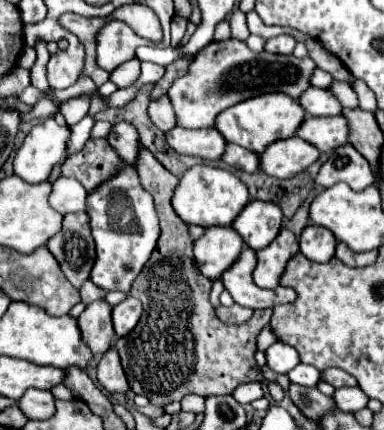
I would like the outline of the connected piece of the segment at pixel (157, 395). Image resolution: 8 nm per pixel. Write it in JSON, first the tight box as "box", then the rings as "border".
{"box":[114,149,272,407],"border":[[[142,149],[140,157],[138,157],[138,175],[140,175],[142,187],[154,197],[156,213],[160,219],[160,239],[156,243],[156,249],[152,251],[152,257],[148,259],[148,263],[144,265],[144,269],[140,271],[140,275],[136,277],[136,281],[130,289],[130,295],[142,301],[144,313],[142,313],[138,325],[132,329],[132,333],[126,335],[124,339],[118,339],[114,345],[122,359],[126,377],[130,379],[130,389],[136,395],[148,397],[152,405],[164,407],[172,401],[180,401],[182,397],[186,397],[190,393],[196,393],[202,397],[230,395],[242,383],[260,381],[262,371],[254,359],[254,353],[258,351],[256,337],[262,331],[262,327],[270,323],[272,309],[254,311],[250,321],[246,321],[242,325],[222,323],[216,317],[214,307],[208,301],[212,281],[198,271],[198,265],[196,265],[196,259],[192,253],[194,239],[188,233],[188,225],[184,221],[180,221],[180,217],[176,215],[176,211],[172,209],[172,203],[170,203],[172,193],[178,185],[178,179],[168,169],[164,169],[162,163],[158,163],[156,157],[146,149]]]}

